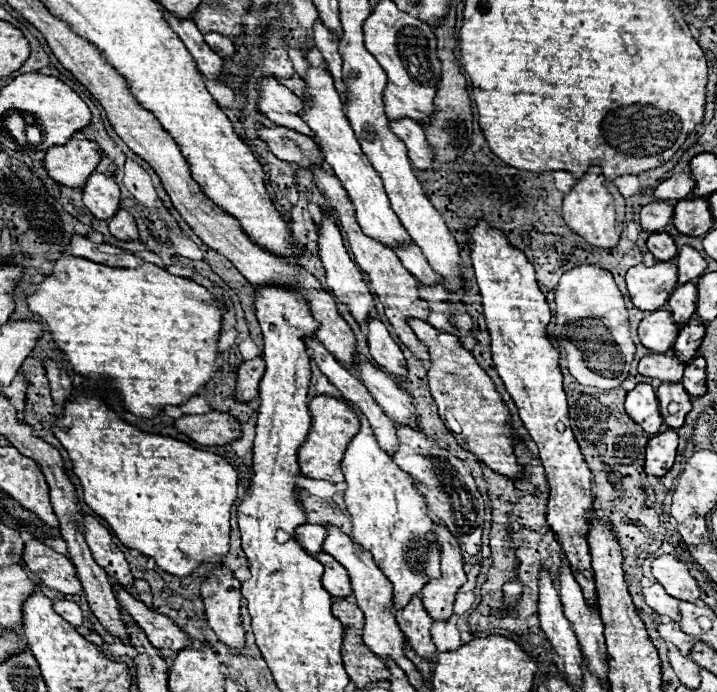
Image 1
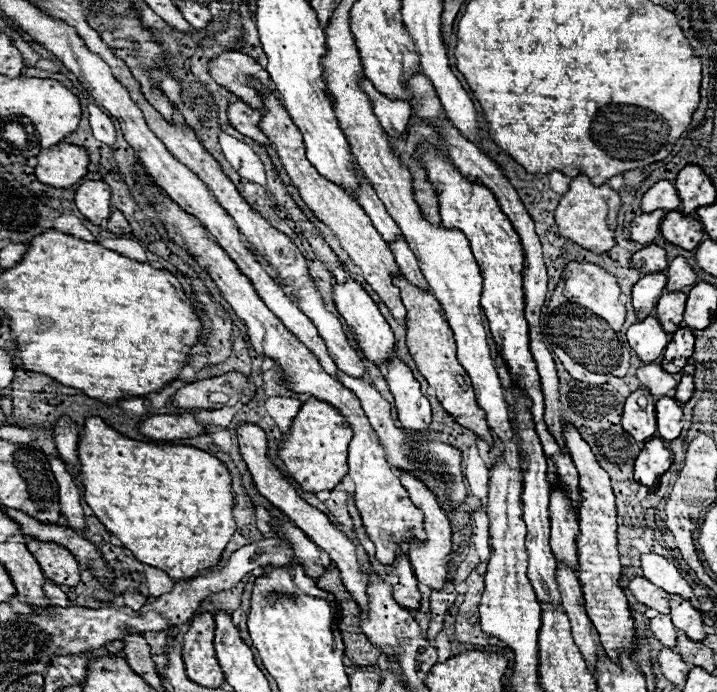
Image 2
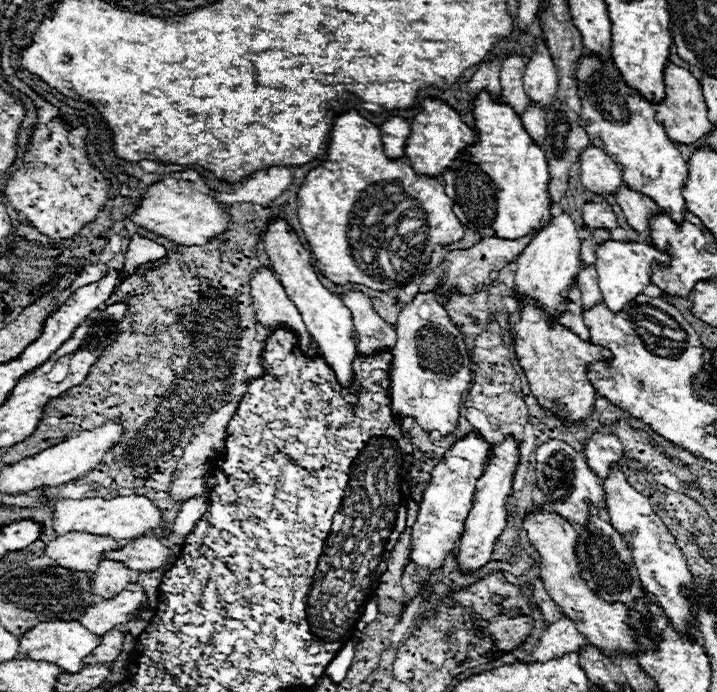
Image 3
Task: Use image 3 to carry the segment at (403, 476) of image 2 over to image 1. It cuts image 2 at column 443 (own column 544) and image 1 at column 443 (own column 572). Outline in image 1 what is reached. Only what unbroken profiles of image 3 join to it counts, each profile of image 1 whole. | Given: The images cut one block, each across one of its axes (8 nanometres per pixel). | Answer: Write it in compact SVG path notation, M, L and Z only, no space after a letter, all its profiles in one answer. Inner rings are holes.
M436 526L434 534L440 542L440 552L442 552L442 578L432 580L428 586L424 586L420 598L424 608L434 620L448 620L450 616L454 616L452 610L454 596L466 582L464 560L456 538L446 528Z

